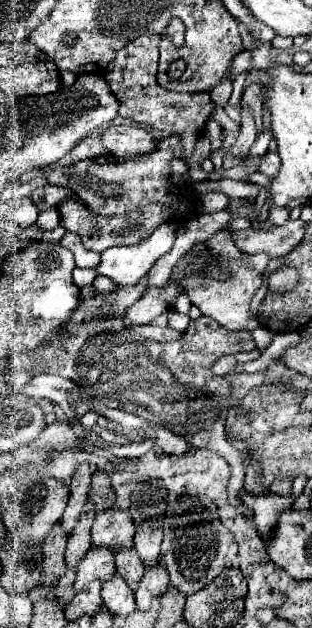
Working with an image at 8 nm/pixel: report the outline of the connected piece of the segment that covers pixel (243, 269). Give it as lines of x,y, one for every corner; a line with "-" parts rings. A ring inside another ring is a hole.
253,254
253,256
243,256
243,260
233,262
233,278
229,280
213,280
207,274
195,272
193,276
183,280
185,292
189,294
191,302
209,318
217,320
223,328
227,330
255,330
259,326
257,316
249,312
251,306
251,298
253,294
259,290
261,282
263,282
263,272
265,266
269,264
269,256
267,254

